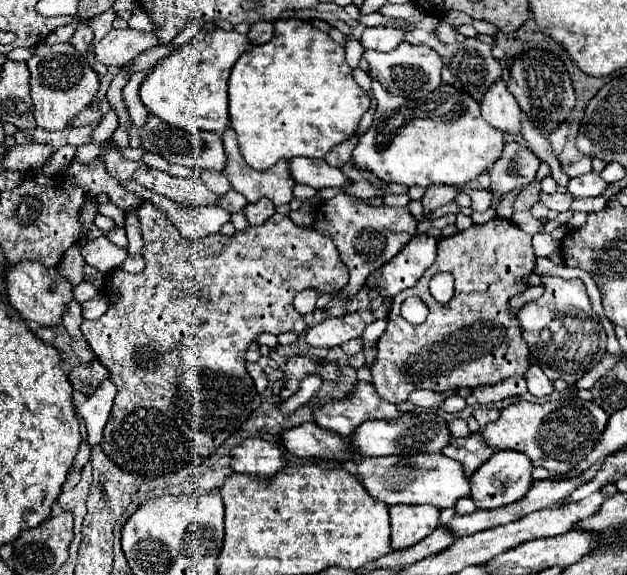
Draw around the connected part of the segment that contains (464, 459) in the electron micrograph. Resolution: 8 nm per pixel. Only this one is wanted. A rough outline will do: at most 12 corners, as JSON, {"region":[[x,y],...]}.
{"region":[[479,434],[451,438],[441,454],[461,462],[469,478],[493,450]]}

